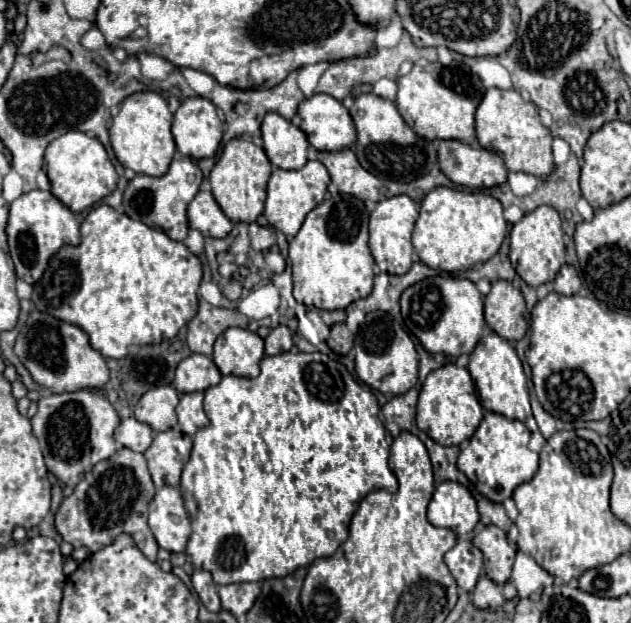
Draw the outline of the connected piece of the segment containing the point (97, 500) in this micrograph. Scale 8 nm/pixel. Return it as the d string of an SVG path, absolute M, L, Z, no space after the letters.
M120 448L112 458L98 462L74 488L72 496L64 498L56 512L56 530L64 542L70 542L74 548L86 546L90 552L104 548L120 532L126 532L134 538L136 546L152 562L156 562L158 542L148 528L148 502L152 500L154 492L156 488L144 456L128 448Z

